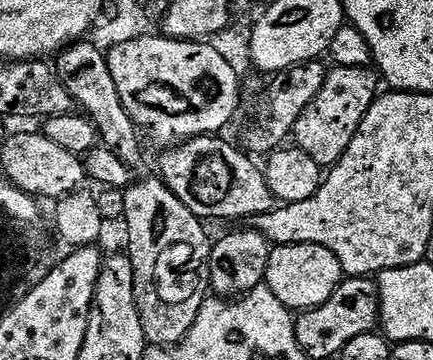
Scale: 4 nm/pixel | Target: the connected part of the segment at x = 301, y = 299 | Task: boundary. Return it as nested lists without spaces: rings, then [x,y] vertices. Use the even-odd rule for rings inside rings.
[[[297,243],[276,245],[270,250],[265,270],[265,285],[273,291],[273,295],[277,295],[277,299],[281,299],[286,309],[306,311],[324,308],[336,296],[334,293],[338,291],[339,284],[341,289],[344,284],[343,265],[339,262],[338,255],[327,248],[326,244]]]

